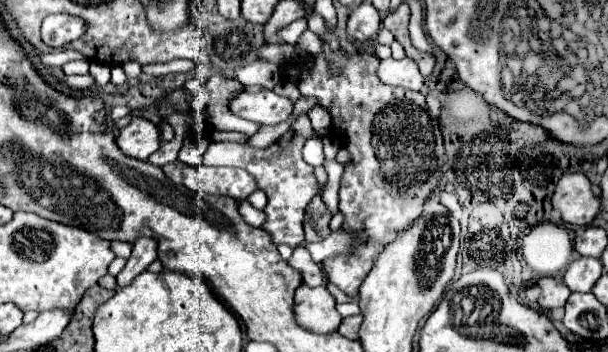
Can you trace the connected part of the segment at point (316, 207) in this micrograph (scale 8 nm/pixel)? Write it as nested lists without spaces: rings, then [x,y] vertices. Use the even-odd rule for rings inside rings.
[[[318,193],[318,195],[310,201],[310,205],[306,207],[306,215],[330,215],[330,211],[326,209],[320,193]]]

